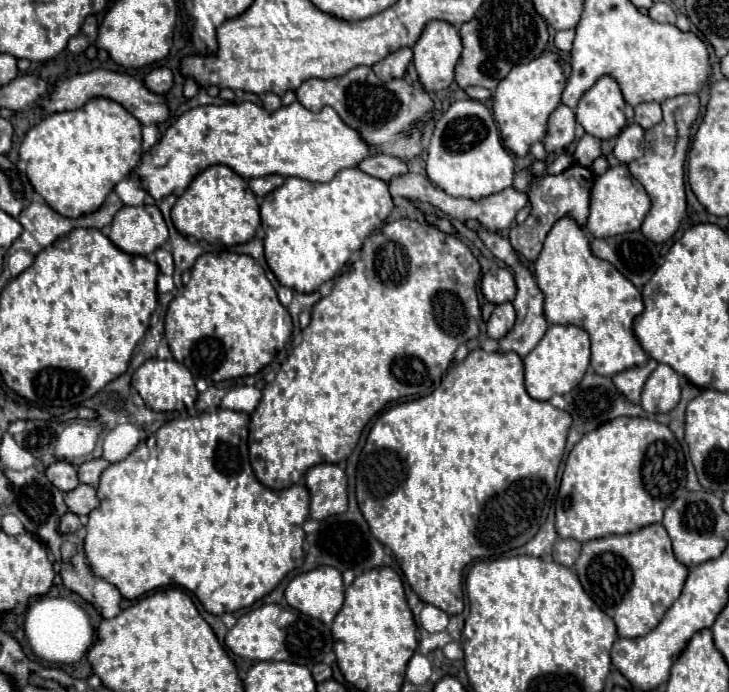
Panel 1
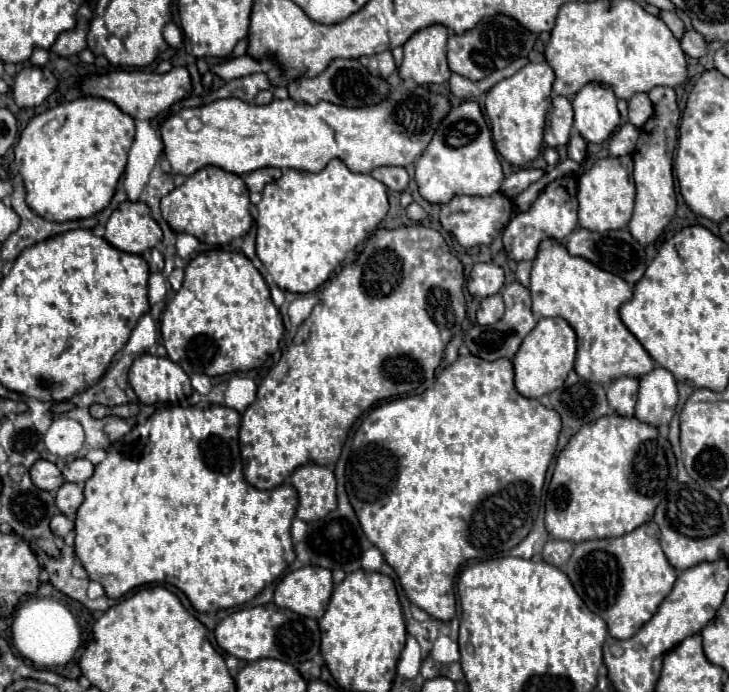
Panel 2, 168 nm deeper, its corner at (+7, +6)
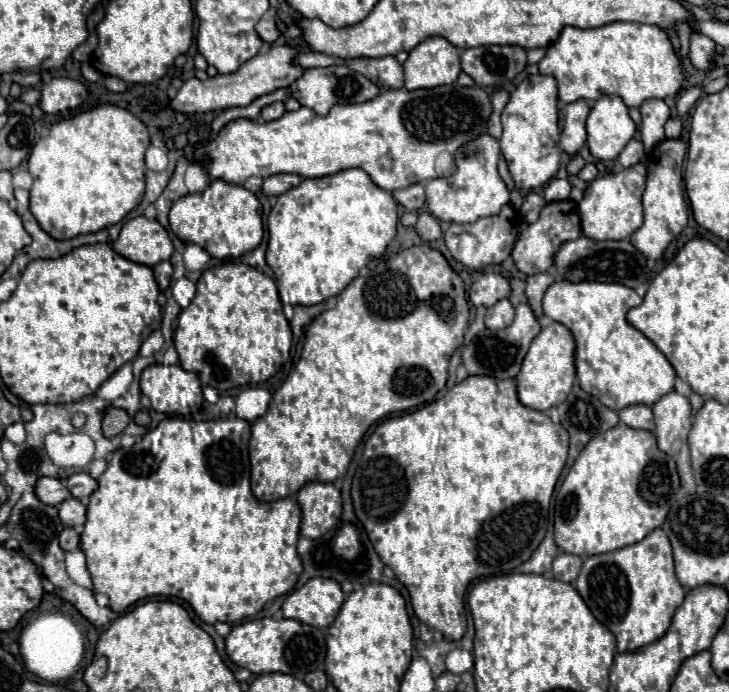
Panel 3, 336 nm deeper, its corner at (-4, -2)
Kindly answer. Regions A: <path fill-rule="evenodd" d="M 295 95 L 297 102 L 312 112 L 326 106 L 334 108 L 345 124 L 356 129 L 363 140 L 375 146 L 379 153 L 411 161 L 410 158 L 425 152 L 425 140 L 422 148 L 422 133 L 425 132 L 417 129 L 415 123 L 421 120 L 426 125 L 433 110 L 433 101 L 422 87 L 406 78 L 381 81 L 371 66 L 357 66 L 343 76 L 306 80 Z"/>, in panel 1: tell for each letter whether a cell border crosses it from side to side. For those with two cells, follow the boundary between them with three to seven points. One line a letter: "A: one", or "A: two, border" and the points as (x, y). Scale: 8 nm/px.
A: one

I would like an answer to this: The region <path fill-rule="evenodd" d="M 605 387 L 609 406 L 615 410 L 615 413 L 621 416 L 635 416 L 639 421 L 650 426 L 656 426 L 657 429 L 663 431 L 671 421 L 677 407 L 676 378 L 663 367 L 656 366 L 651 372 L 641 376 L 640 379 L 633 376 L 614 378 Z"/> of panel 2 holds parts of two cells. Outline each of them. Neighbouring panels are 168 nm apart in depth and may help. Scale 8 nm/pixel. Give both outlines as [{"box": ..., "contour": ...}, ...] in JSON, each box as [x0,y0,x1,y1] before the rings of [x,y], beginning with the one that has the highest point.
[{"box":[634,366,677,431],"contour":[[[656,366],[639,379],[634,416],[664,431],[675,413],[677,401],[676,378],[669,370]]]},{"box":[606,376,639,416],"contour":[[[633,376],[614,378],[606,387],[609,406],[621,416],[634,416],[637,403],[639,379]]]}]

